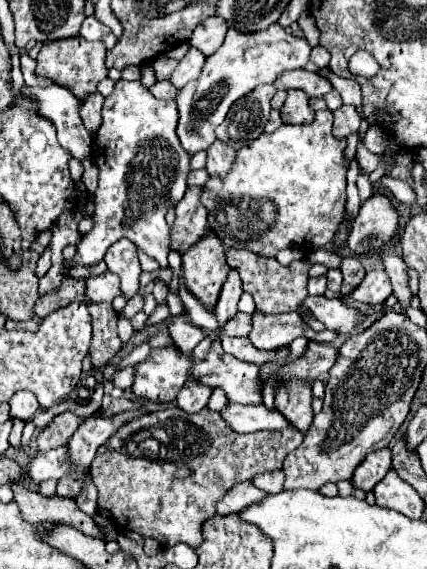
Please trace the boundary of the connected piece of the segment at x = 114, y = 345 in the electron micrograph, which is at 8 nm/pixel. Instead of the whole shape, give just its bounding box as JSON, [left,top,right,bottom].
[89,304,123,368]

